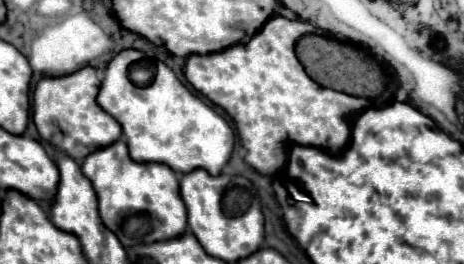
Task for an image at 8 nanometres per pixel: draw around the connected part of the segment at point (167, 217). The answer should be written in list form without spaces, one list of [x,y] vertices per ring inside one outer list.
[[[117,140],[115,144],[95,150],[89,154],[81,166],[83,174],[93,182],[99,198],[99,214],[103,224],[115,234],[125,236],[123,222],[127,216],[147,216],[149,226],[143,230],[139,242],[163,242],[181,236],[187,230],[187,208],[179,196],[177,174],[165,164],[139,164],[129,158],[127,144]]]

